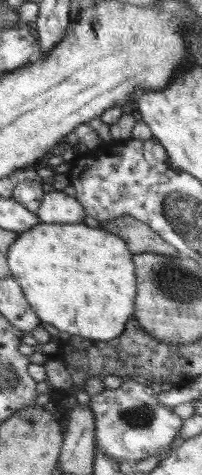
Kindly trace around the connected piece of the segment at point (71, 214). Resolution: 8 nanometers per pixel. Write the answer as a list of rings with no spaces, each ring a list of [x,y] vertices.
[[[55,189],[44,193],[38,214],[43,223],[75,224],[84,222],[87,211],[80,201]]]

